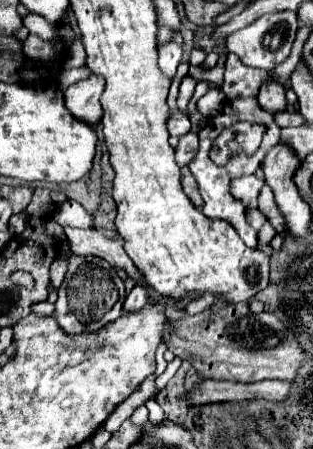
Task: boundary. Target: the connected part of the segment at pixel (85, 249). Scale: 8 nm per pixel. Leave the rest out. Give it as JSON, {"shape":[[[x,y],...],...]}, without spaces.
{"shape":[[[64,227],[64,235],[70,243],[70,249],[76,255],[94,255],[100,259],[110,261],[110,265],[124,269],[130,277],[134,277],[136,281],[144,281],[142,273],[134,267],[134,263],[126,257],[124,251],[124,241],[116,231],[110,229],[98,229],[98,227],[90,227],[90,229],[76,229],[76,227]]]}

